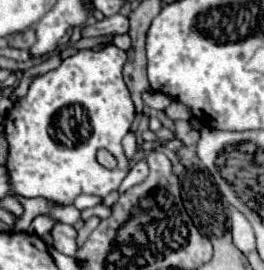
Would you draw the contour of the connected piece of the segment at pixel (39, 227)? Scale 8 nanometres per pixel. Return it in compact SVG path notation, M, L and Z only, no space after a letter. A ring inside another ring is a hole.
M35 217L29 225L29 233L35 233L35 235L41 237L41 235L49 233L49 229L53 229L55 223L57 221L53 221L53 217Z

